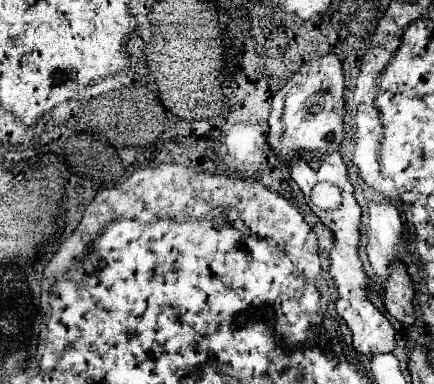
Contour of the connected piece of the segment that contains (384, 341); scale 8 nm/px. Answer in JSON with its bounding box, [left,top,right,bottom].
[290,152,396,356]

